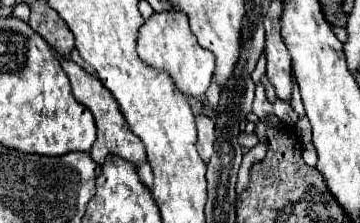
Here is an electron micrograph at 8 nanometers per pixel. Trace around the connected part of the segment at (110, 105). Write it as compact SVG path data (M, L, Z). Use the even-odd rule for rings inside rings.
M60 58L60 64L64 68L64 72L68 74L70 82L72 82L72 92L74 92L74 98L84 104L92 116L94 116L94 122L96 122L96 128L98 128L98 136L96 136L96 142L92 144L92 150L90 150L90 156L96 164L104 164L106 156L114 154L114 156L120 156L128 162L132 162L134 166L146 162L146 150L144 150L144 144L138 136L130 134L130 128L126 126L126 120L122 118L120 110L118 110L118 104L114 102L112 94L98 82L98 78L92 78L88 76L78 64L74 64L72 60L64 60Z

